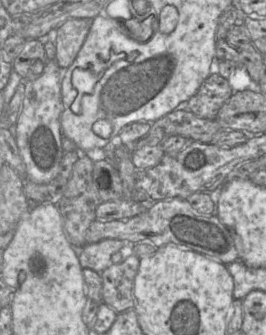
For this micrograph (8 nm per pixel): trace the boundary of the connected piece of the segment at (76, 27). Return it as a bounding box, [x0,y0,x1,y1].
[56,19,92,69]

